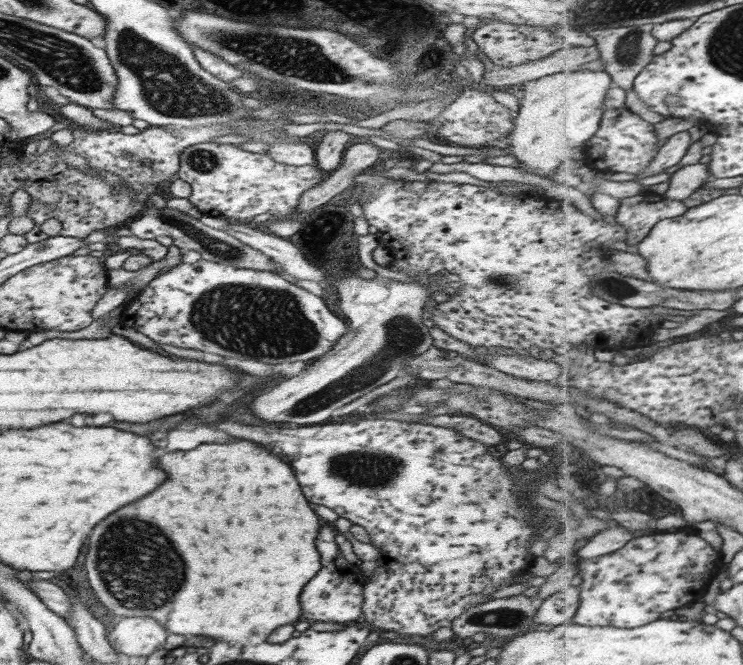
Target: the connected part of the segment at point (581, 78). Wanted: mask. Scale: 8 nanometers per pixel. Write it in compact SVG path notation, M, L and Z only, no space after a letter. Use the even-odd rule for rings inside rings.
M588 68L572 73L557 73L549 76L530 80L521 86L522 97L519 99L518 111L514 115L514 129L508 134L505 142L508 151L511 152L510 164L533 176L539 175L543 178L559 178L562 173L558 169L559 162L574 162L573 152L575 146L585 146L596 132L600 130L600 124L606 111L605 99L612 88L614 80L611 74L605 71L590 71Z

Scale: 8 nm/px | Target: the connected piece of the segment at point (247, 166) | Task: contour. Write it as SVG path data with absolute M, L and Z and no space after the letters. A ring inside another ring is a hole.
M199 142L181 151L178 158L178 169L175 178L180 178L189 184L191 193L186 199L202 214L227 218L238 221L249 221L257 214L267 214L272 220L275 216L283 218L296 212L296 206L301 194L313 188L323 180L323 172L315 164L307 166L289 166L274 161L269 155L242 150L234 144L216 144Z

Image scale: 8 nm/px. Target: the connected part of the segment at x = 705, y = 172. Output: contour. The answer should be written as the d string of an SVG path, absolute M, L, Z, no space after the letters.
M697 162L685 165L671 174L670 185L663 195L663 198L673 200L685 200L689 198L695 190L699 190L705 184L705 180L712 178L709 163L701 164Z

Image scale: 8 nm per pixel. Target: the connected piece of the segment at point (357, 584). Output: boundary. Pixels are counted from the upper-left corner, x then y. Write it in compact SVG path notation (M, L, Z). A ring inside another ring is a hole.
M323 524L317 532L315 538L315 548L321 556L321 568L319 574L309 580L309 584L303 586L299 594L299 606L301 606L301 618L310 623L314 622L333 622L347 625L355 623L359 614L362 613L361 605L363 604L363 576L359 567L349 564L343 559L341 551L337 547L333 538L336 533L331 527Z

